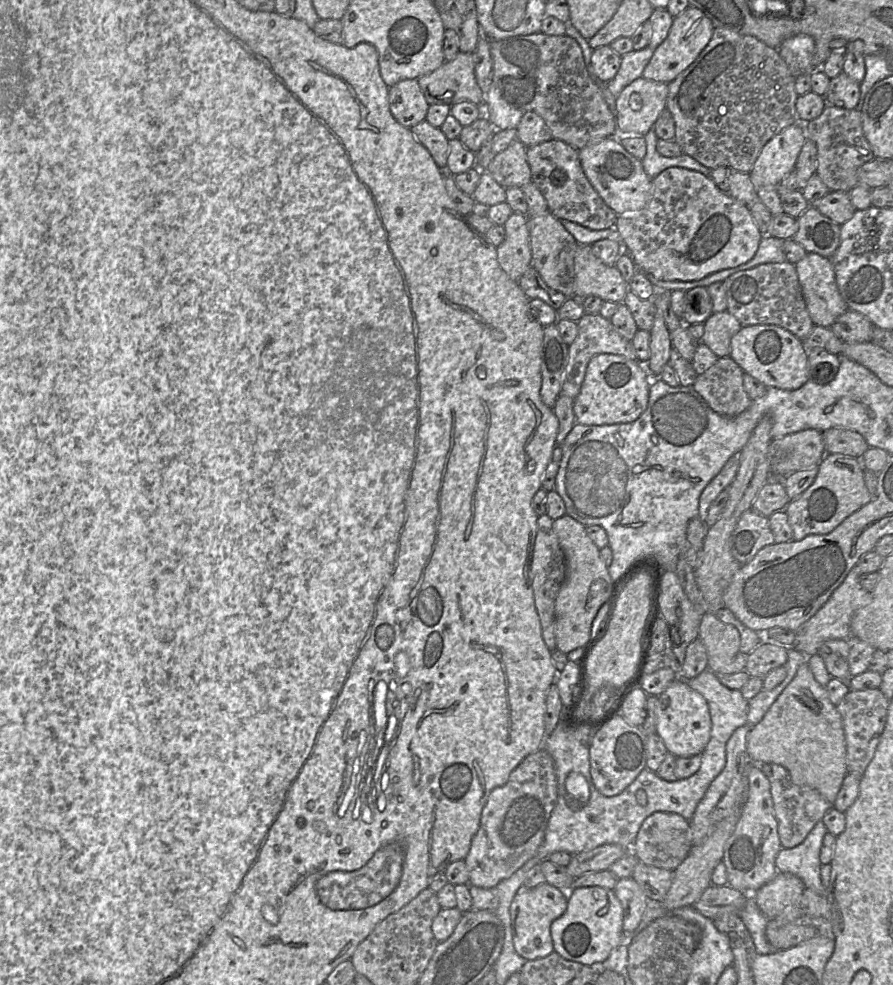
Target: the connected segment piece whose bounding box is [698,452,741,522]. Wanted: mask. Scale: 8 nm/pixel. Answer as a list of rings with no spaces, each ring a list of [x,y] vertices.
[[[741,452],[733,454],[720,472],[707,484],[699,498],[698,517],[705,522],[709,508],[715,498],[734,480],[741,462]]]

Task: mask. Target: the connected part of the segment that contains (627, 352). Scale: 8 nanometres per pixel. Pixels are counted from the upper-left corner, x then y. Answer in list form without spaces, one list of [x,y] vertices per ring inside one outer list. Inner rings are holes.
[[[599,313],[586,314],[576,322],[578,325],[578,335],[569,345],[569,360],[564,373],[560,395],[569,396],[573,399],[577,397],[583,383],[589,361],[595,355],[609,353],[624,356],[630,360],[638,360],[637,354],[631,341],[622,337],[614,328],[609,319],[604,318]]]

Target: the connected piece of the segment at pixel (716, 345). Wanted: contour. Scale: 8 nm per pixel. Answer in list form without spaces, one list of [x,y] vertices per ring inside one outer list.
[[[727,310],[713,313],[704,322],[701,342],[708,346],[718,358],[730,355],[731,338],[741,329],[741,323]]]

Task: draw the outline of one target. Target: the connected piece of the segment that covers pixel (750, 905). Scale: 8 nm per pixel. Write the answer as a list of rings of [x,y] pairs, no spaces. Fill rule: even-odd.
[[[747,898],[739,917],[749,931],[758,955],[770,955],[777,950],[768,942],[765,929],[769,919],[760,911],[753,898]]]

